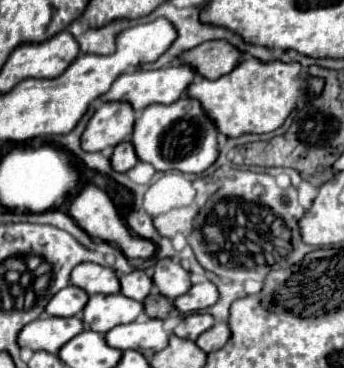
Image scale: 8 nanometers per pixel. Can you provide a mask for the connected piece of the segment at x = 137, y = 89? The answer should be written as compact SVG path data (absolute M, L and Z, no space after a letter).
M168 66L160 70L138 70L138 72L126 72L118 76L112 84L112 88L102 96L102 100L132 100L132 108L144 110L150 104L172 104L176 102L188 88L188 84L194 80L196 72L188 66Z

